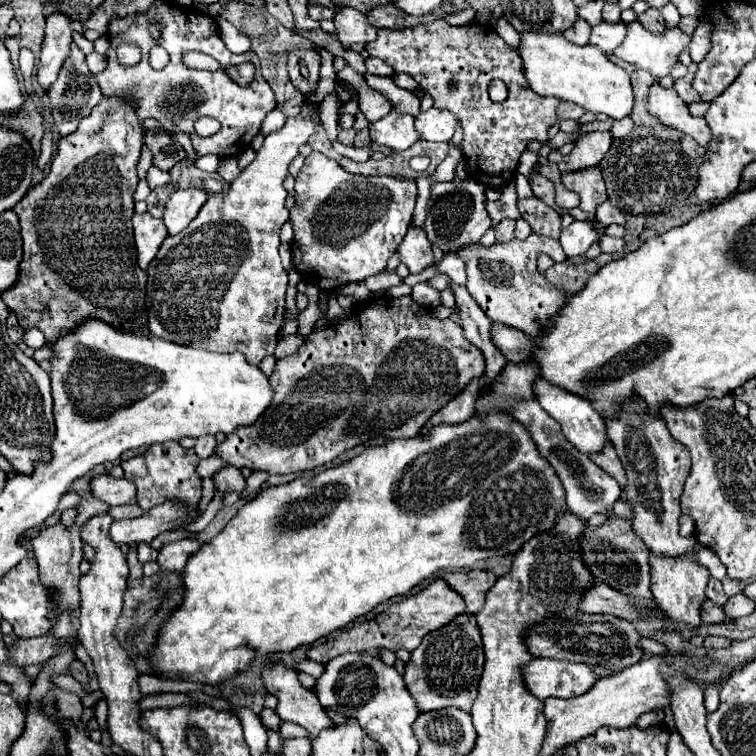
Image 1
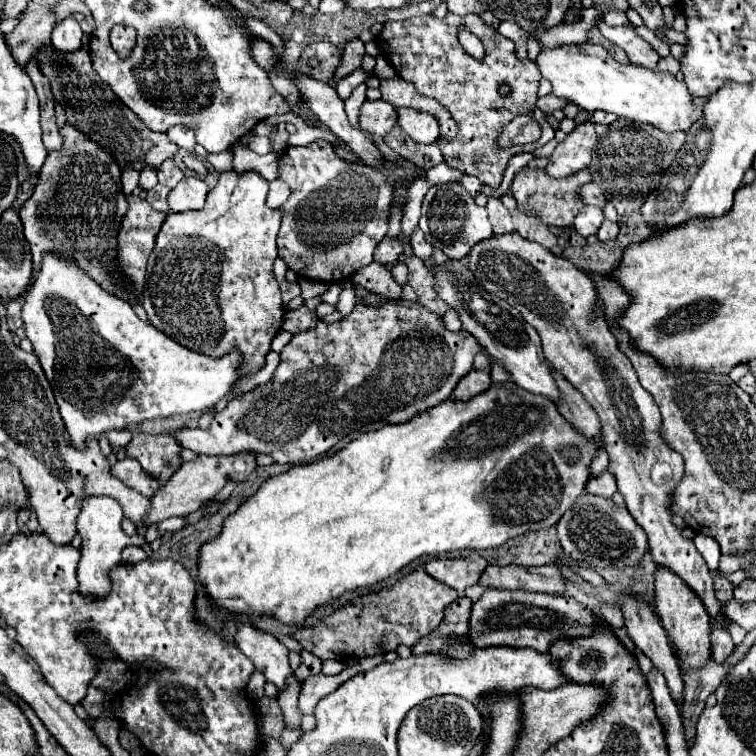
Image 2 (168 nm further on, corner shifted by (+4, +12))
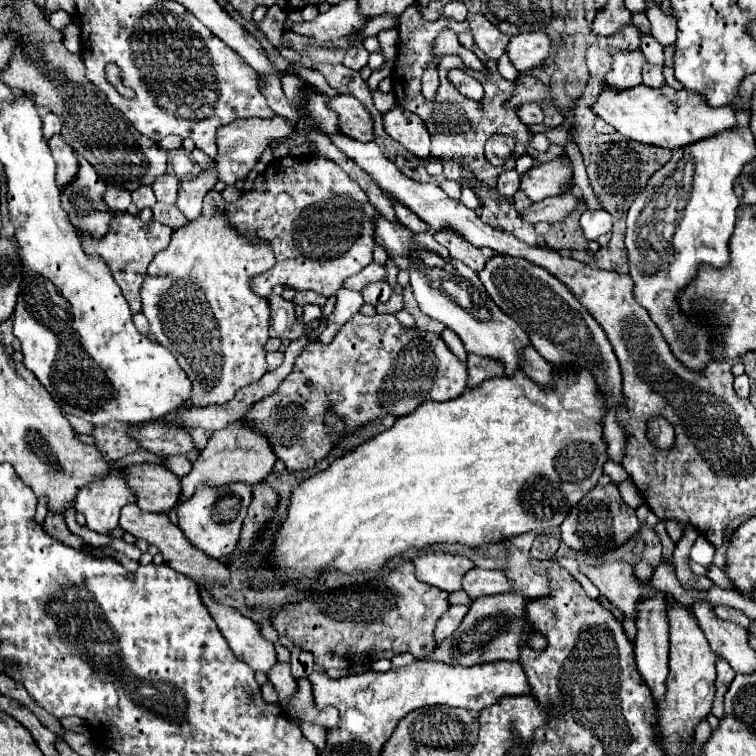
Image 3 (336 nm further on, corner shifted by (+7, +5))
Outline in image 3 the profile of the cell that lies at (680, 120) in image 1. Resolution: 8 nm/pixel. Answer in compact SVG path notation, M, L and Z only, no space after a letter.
M666 83L658 89L638 85L626 91L612 91L610 87L604 85L592 109L598 117L610 123L620 135L670 151L736 127L734 107L716 107L716 109L708 107L702 95L692 95L692 91L684 89L676 91Z

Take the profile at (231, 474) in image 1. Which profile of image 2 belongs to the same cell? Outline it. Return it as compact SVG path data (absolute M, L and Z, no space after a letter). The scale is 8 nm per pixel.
M239 452L233 456L203 456L201 454L193 462L183 462L181 468L171 476L171 480L167 480L167 484L161 486L151 498L151 508L147 516L143 518L143 524L139 526L139 534L143 534L149 528L149 524L159 524L171 516L187 516L199 510L199 506L203 506L209 498L213 498L227 484L227 480L243 482L255 470L255 466L257 466L255 454L251 452Z

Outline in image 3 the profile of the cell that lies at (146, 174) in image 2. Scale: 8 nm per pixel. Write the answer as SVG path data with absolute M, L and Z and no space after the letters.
M138 187L134 193L132 193L132 201L134 205L138 207L138 211L142 209L150 209L154 203L156 203L156 197L154 197L154 191L150 187Z

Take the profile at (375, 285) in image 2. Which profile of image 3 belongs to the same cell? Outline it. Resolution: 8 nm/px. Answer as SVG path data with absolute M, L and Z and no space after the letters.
M378 281L378 283L372 283L368 285L364 291L362 291L362 297L366 303L370 305L378 305L378 303L386 303L392 295L392 289L386 281Z

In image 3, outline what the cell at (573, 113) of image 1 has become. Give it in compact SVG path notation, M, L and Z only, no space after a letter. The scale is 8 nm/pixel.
M524 103L518 107L518 115L520 121L526 125L534 125L534 123L542 123L544 121L544 113L540 109L538 103Z

